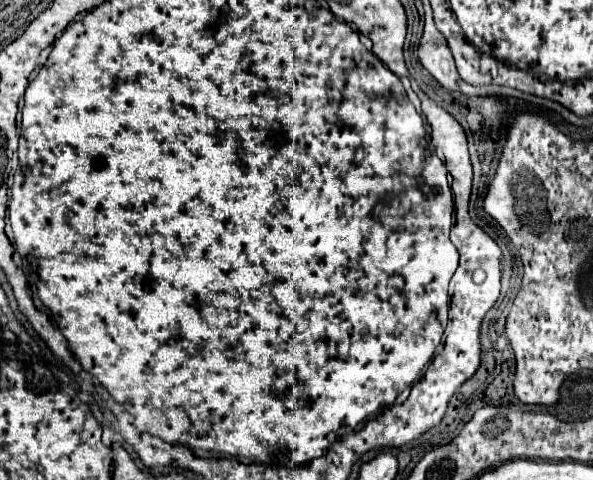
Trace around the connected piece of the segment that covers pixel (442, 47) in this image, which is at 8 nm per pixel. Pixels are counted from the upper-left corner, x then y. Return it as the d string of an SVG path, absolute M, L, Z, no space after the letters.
M425 15L425 33L419 43L419 59L423 67L447 89L457 91L463 95L489 95L489 87L471 87L465 83L455 66L455 61L448 47L445 37L439 33L439 29L433 23L431 15Z

